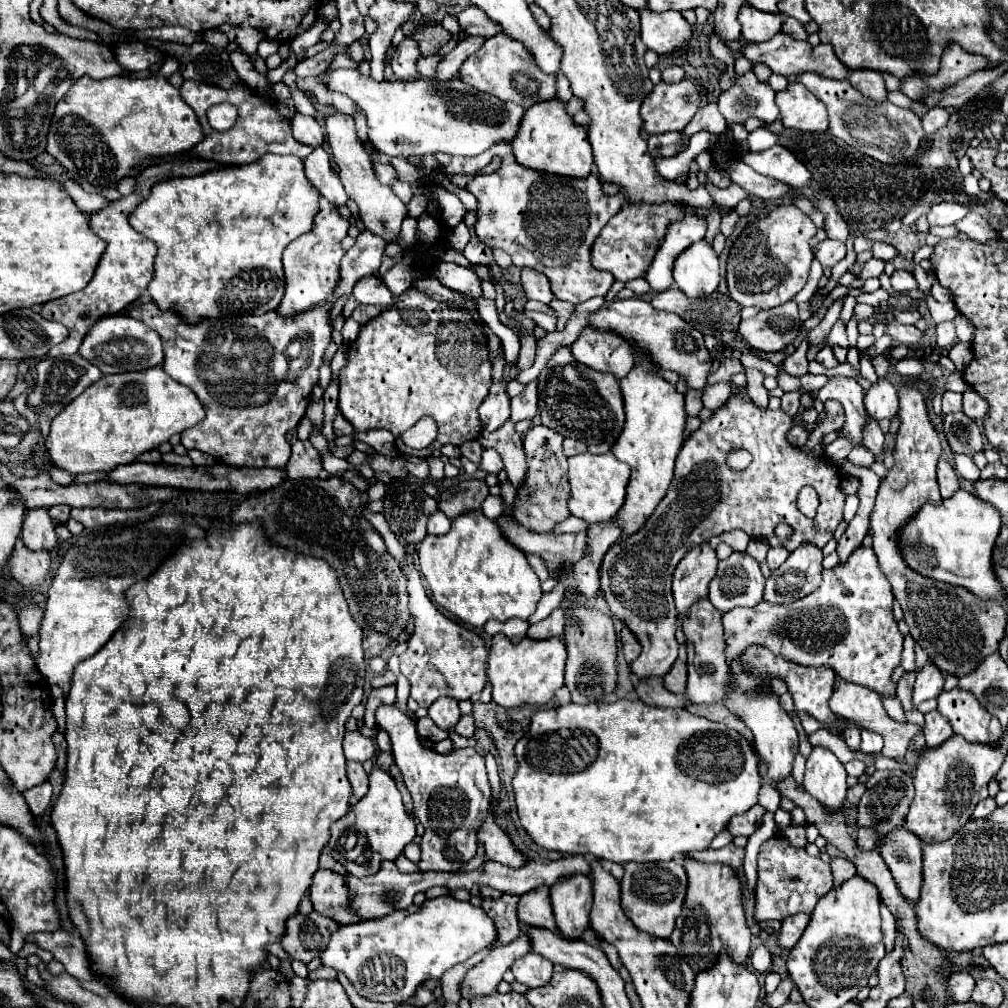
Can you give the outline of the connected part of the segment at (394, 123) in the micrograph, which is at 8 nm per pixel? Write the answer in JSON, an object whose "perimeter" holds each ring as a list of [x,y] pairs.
{"perimeter":[[[357,68],[349,70],[329,70],[329,90],[337,90],[341,94],[347,94],[355,104],[359,104],[367,114],[367,126],[369,126],[369,140],[371,144],[389,156],[425,156],[425,154],[437,154],[445,152],[451,156],[477,156],[499,142],[511,142],[519,130],[521,118],[525,114],[525,108],[513,104],[513,102],[501,102],[499,98],[493,98],[493,94],[485,94],[479,90],[473,90],[459,78],[449,82],[433,82],[427,78],[419,78],[413,82],[405,80],[383,80],[375,82],[369,78],[363,78]]]}

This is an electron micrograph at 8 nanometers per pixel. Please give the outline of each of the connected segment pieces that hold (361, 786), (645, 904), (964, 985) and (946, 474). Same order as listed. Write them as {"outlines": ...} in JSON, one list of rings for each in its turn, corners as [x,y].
{"outlines":[[[[347,762],[347,778],[353,786],[353,800],[359,800],[367,792],[367,772],[359,762]]],[[[677,860],[657,864],[625,864],[625,876],[621,880],[621,906],[629,920],[647,934],[669,938],[675,920],[681,914],[681,906],[687,894],[687,874]]],[[[955,972],[949,978],[949,996],[955,1002],[967,1002],[971,998],[971,992],[975,988],[975,978],[969,972]]],[[[943,458],[939,460],[939,466],[937,466],[937,482],[939,482],[939,490],[943,498],[951,498],[951,494],[959,490],[959,478],[953,466]]]]}

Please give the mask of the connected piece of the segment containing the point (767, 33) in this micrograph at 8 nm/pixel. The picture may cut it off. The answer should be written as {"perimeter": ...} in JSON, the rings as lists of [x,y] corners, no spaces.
{"perimeter":[[[741,6],[739,10],[739,22],[741,22],[741,36],[749,42],[767,42],[777,32],[781,32],[783,16],[781,14],[769,14],[761,12],[751,6]]]}

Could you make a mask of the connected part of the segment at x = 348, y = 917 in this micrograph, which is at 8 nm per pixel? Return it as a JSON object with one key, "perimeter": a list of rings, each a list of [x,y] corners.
{"perimeter":[[[317,870],[311,886],[313,910],[325,916],[333,916],[339,924],[357,922],[357,914],[349,910],[349,886],[345,886],[345,874],[333,870]]]}

